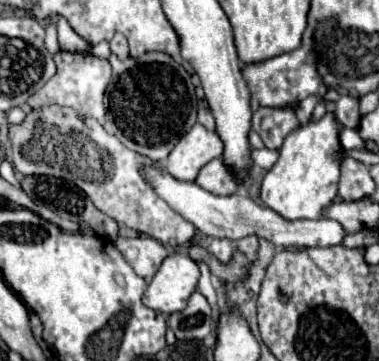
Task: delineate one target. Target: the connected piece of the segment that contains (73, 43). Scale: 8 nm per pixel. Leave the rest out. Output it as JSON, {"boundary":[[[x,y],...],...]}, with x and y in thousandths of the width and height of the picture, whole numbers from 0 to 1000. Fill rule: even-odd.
{"boundary":[[[142,44],[142,61],[153,72],[153,122],[164,139],[216,144],[216,150],[232,150],[243,139],[243,122],[227,116],[216,100],[206,100],[169,44]]]}

